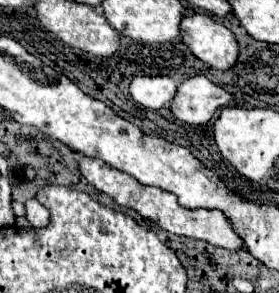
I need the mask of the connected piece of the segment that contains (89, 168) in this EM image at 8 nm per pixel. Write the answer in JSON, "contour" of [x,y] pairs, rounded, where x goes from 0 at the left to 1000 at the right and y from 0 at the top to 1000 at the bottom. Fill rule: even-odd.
{"contour":[[[283,539],[283,587],[369,662],[398,669],[427,703],[441,710],[470,710],[484,724],[498,724],[513,744],[570,765],[584,785],[634,799],[634,805],[670,805],[670,812],[699,812],[699,819],[735,819],[763,840],[806,846],[806,853],[871,853],[871,812],[835,785],[835,765],[806,744],[806,730],[792,717],[670,717],[656,703],[642,703],[634,669],[613,655],[584,655],[570,642],[534,642],[520,628],[505,628],[491,608],[419,587],[412,573],[384,567],[369,546],[348,539]]]}

